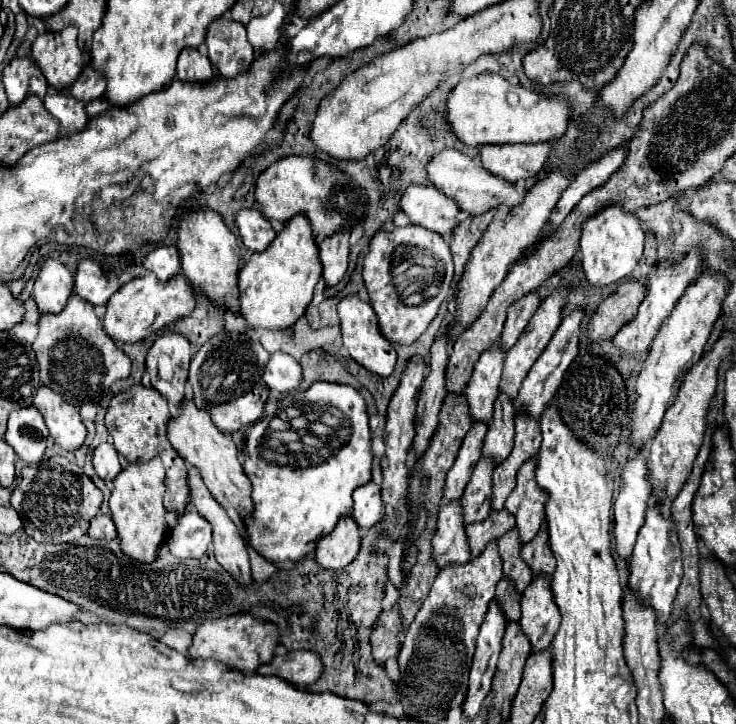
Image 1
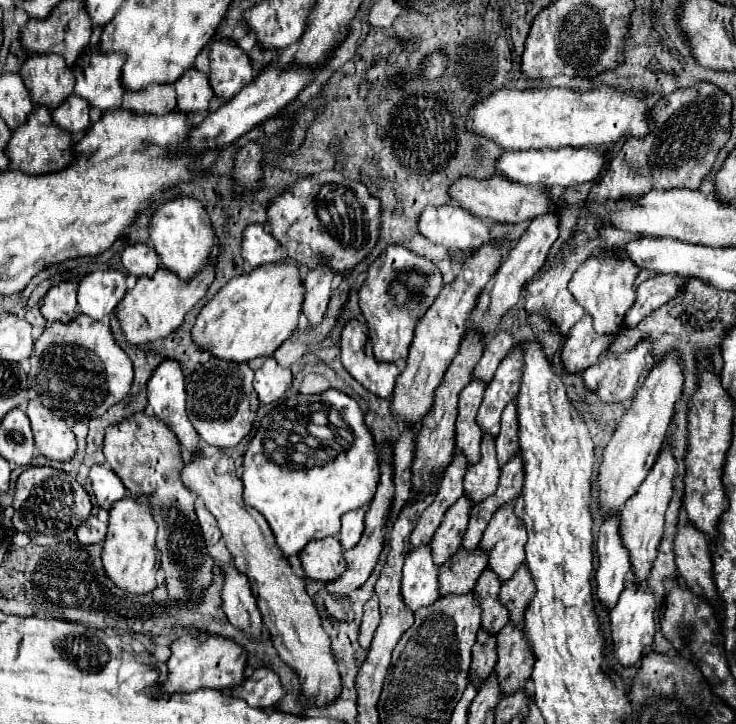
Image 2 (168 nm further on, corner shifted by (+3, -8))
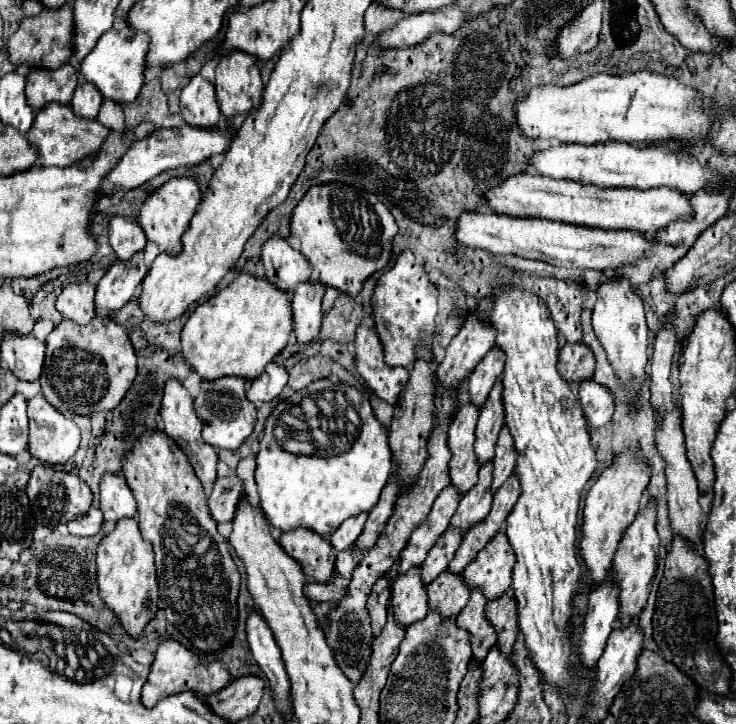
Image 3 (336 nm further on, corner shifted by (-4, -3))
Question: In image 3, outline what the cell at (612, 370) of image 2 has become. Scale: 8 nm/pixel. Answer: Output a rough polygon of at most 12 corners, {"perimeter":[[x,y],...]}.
{"perimeter":[[599,383],[579,385],[591,431],[613,415],[613,397]]}

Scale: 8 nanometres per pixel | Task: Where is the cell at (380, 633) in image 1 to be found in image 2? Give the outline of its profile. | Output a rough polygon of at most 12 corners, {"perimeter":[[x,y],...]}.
{"perimeter":[[372,596],[364,608],[360,644],[370,648],[380,624],[378,598]]}

